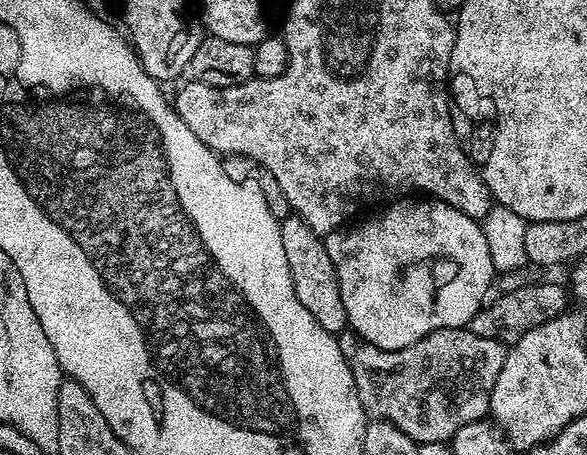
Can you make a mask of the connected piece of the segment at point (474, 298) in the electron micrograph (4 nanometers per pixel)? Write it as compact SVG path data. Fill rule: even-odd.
M399 198L376 212L379 213L369 217L368 220L360 219L358 221L360 224L356 228L342 227L338 228L336 232L330 232L323 242L325 250L329 250L329 259L333 261L333 270L337 270L337 286L341 290L341 302L345 306L348 329L352 333L355 331L360 336L358 339L362 343L380 347L383 351L395 351L401 350L402 347L411 346L419 339L423 339L426 335L433 334L434 331L439 331L442 328L468 327L488 299L488 297L486 298L487 291L493 288L493 281L497 276L493 266L493 258L489 258L489 246L485 242L482 223L469 218L469 214L461 214L461 210L434 198Z

